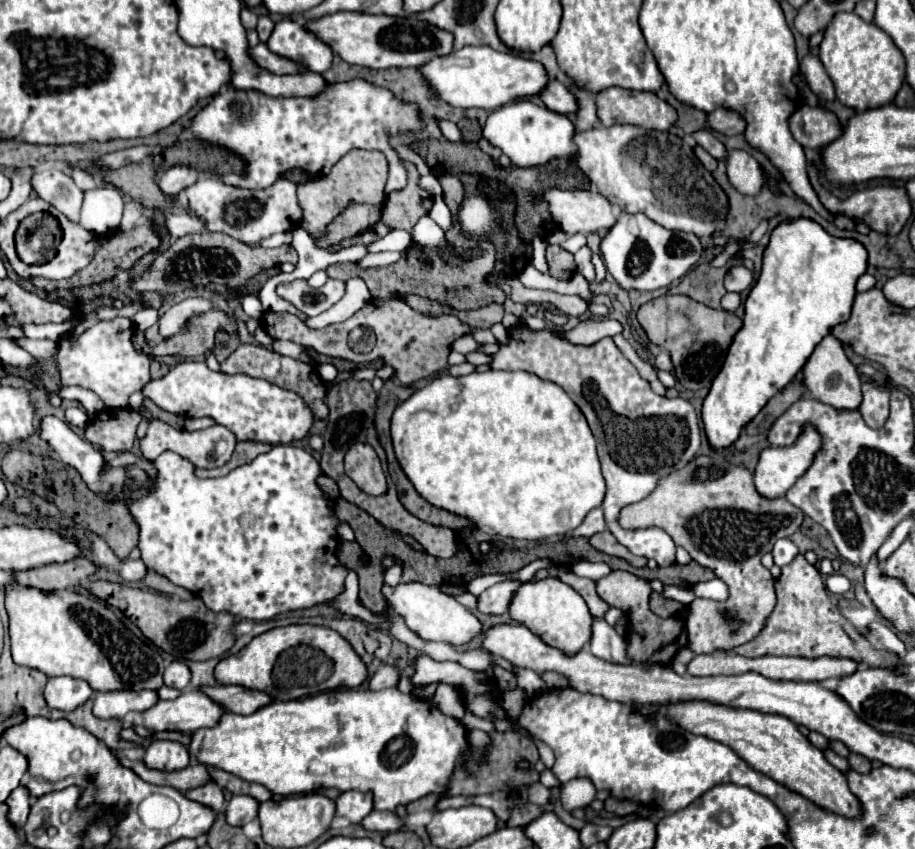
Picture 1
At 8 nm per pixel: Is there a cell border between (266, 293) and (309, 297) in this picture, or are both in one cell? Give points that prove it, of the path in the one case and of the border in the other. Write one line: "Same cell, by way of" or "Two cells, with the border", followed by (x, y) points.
Two cells, with the border (279, 283), (275, 289), (276, 294), (292, 303), (302, 312), (305, 312), (309, 317)

